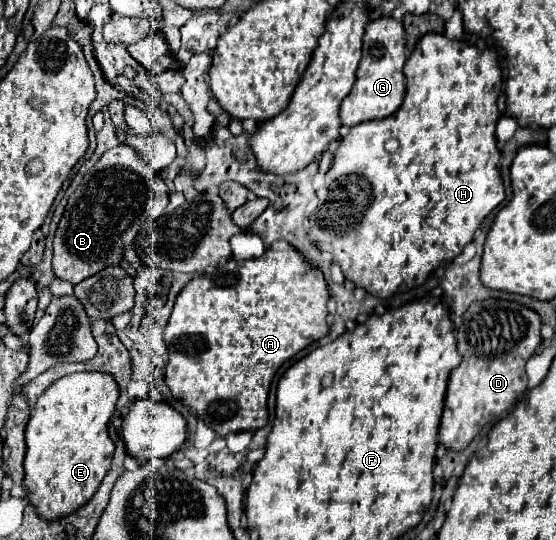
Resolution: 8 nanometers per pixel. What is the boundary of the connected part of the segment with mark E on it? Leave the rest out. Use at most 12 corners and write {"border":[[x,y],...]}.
{"border":[[51,384],[25,428],[27,500],[85,506],[111,468],[117,384]]}

